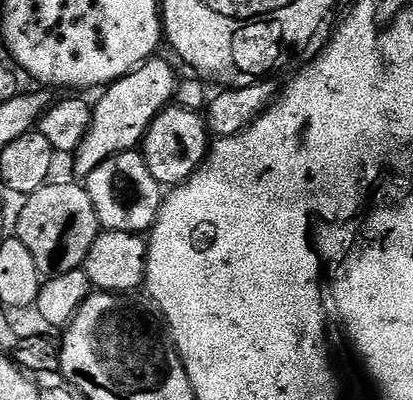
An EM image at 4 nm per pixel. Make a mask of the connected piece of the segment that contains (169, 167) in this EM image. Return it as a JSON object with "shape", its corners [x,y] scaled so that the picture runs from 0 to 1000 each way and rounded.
{"shape":[[[412,260],[370,300],[368,315],[354,328],[344,383],[368,445],[395,468],[421,470],[450,453],[496,408],[506,363],[508,335],[499,323],[496,298],[477,278]]]}

